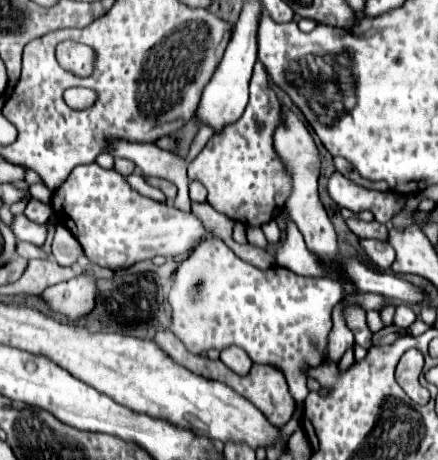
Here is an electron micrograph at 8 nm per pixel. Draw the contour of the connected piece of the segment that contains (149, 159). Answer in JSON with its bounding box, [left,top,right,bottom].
[108,140,191,212]

